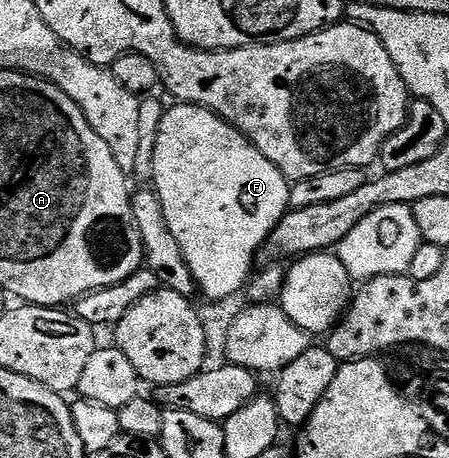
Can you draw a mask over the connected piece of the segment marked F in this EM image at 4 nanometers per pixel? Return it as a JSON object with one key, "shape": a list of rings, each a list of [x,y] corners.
{"shape":[[[176,103],[165,108],[164,117],[158,127],[154,143],[154,163],[151,184],[162,203],[166,223],[182,247],[188,269],[196,288],[205,293],[209,302],[218,302],[228,295],[241,291],[247,286],[258,254],[264,248],[268,234],[284,218],[290,206],[288,178],[252,146],[228,121],[223,121],[216,113],[191,103]]]}

